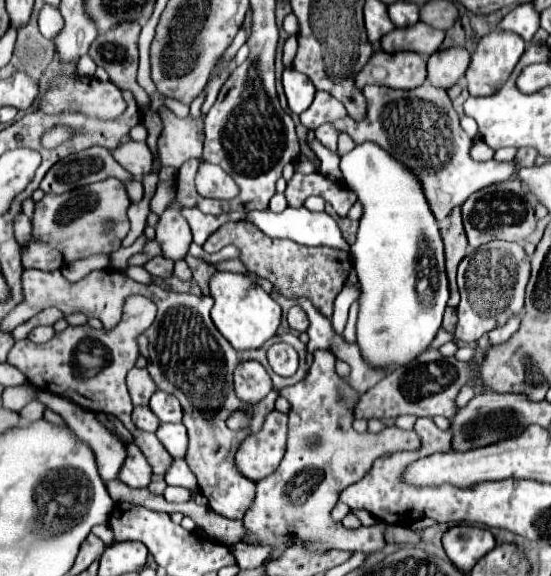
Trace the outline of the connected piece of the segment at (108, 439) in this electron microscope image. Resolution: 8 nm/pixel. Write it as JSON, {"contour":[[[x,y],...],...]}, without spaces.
{"contour":[[[37,390],[35,392],[35,400],[45,404],[47,408],[51,408],[53,412],[57,412],[67,426],[73,428],[73,432],[79,436],[79,440],[85,440],[93,452],[95,452],[95,458],[97,458],[97,468],[99,468],[99,474],[105,482],[111,482],[111,480],[117,480],[119,478],[119,470],[121,466],[125,464],[125,458],[127,458],[127,446],[125,442],[115,434],[111,432],[99,418],[95,412],[91,410],[85,410],[85,408],[79,408],[77,404],[71,404],[67,398],[61,398],[61,396],[55,396],[55,394],[49,394],[49,392],[43,392],[43,390]]]}

